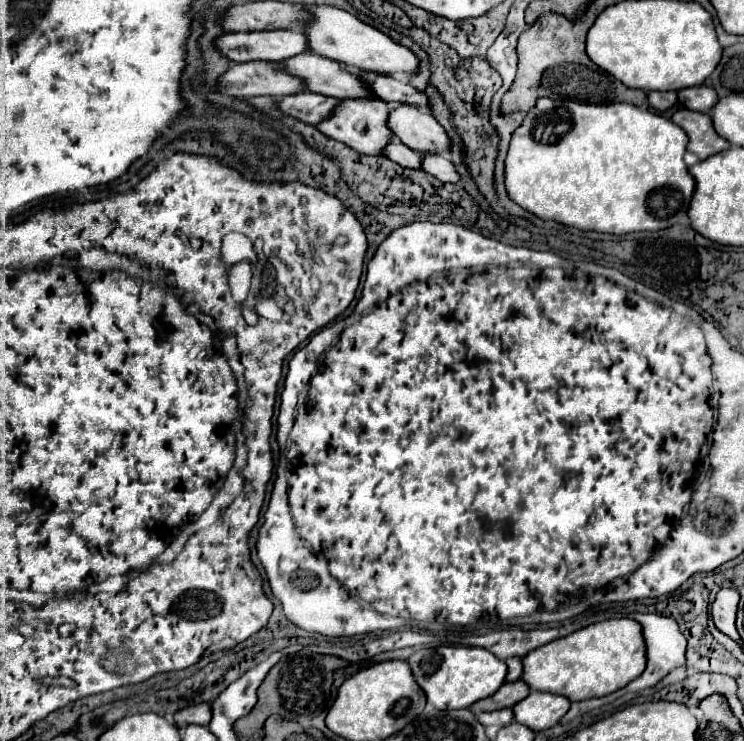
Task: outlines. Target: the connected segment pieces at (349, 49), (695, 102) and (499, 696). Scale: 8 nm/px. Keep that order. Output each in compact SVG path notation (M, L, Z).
M301 4L301 6L311 14L311 20L303 28L303 34L309 44L309 52L321 54L329 60L343 62L349 68L373 70L375 74L405 76L405 74L417 72L419 62L411 50L393 42L389 36L385 36L377 28L361 22L353 14L339 10L335 6L309 6L309 4Z
M691 86L691 88L677 90L677 98L685 108L705 114L713 108L713 102L717 102L717 94L709 86Z
M523 680L505 682L495 694L491 694L489 698L477 700L469 710L473 714L477 714L477 712L491 712L491 710L501 710L501 708L511 708L521 698L525 698L529 692L531 690L529 690L529 686Z

